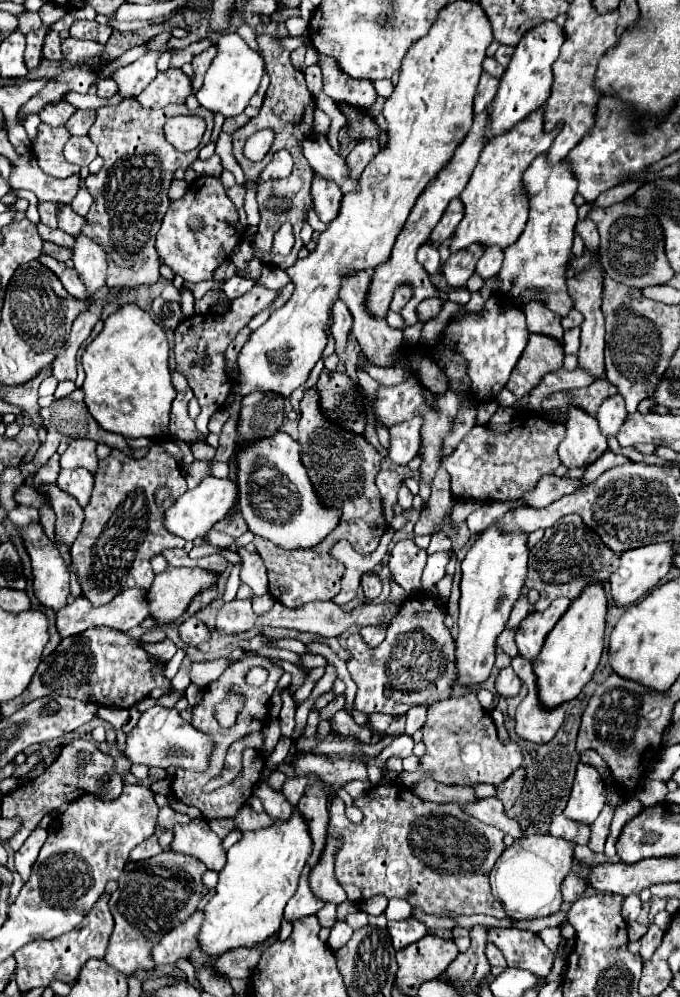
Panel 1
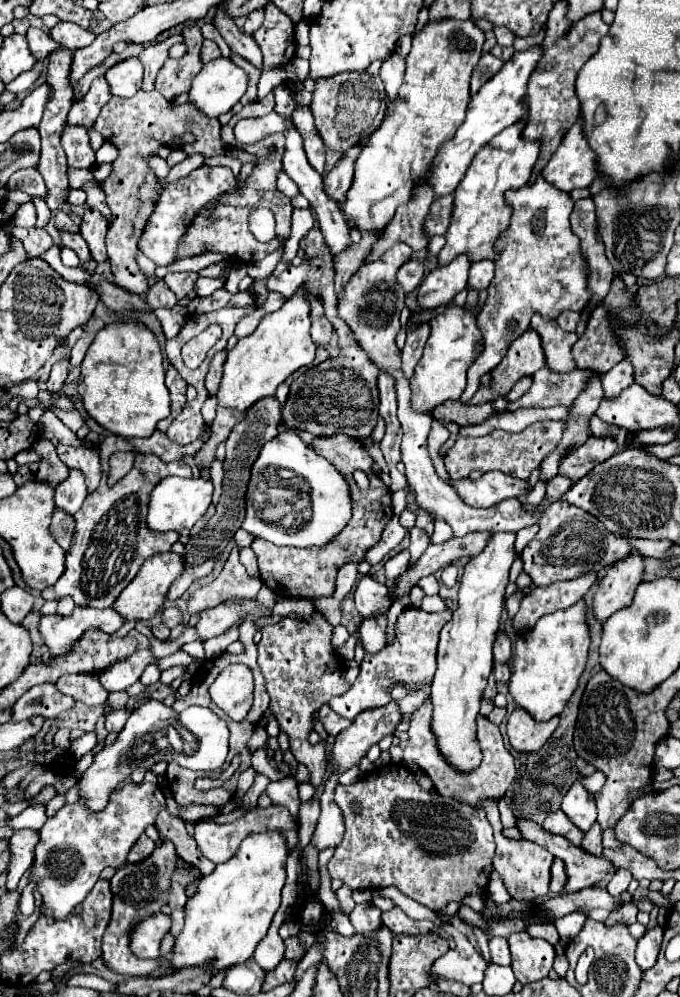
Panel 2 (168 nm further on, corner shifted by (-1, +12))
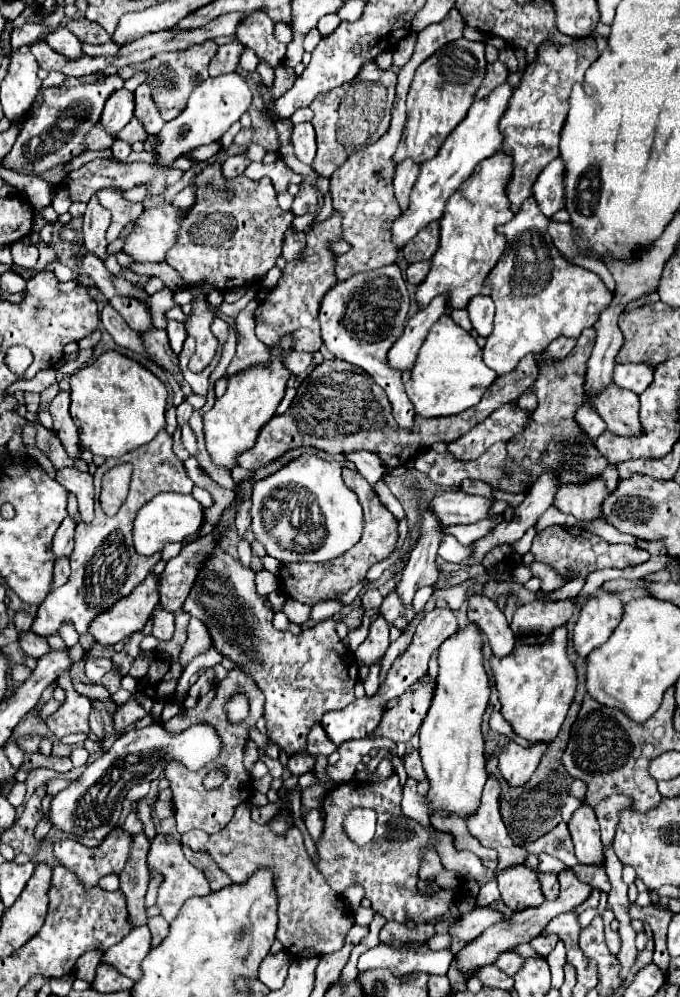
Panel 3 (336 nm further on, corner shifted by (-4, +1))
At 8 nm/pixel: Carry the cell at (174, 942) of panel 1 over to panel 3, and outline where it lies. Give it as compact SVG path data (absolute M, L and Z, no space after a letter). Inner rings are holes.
M147 927L133 929L123 941L113 945L103 953L103 963L111 965L121 975L137 981L139 979L139 965L143 957L151 951L151 933Z

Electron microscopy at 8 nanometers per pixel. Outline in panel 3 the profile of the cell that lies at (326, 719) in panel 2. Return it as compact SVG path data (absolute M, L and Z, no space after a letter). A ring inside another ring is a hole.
M315 723L311 727L311 731L309 731L309 735L307 735L307 747L305 747L305 751L309 755L325 755L325 757L329 757L335 749L337 747L331 745L331 741L327 741L327 735L323 733L321 725Z

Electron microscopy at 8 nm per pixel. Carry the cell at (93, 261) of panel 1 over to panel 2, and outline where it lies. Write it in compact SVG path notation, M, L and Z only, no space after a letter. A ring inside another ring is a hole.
M86 208L80 224L80 234L88 242L94 262L106 262L106 228L108 220L96 208Z

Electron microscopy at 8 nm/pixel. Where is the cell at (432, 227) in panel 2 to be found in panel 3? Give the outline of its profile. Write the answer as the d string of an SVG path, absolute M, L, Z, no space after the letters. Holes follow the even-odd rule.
M439 221L421 229L403 249L403 257L407 259L407 263L427 261L433 257L437 247L439 247Z

